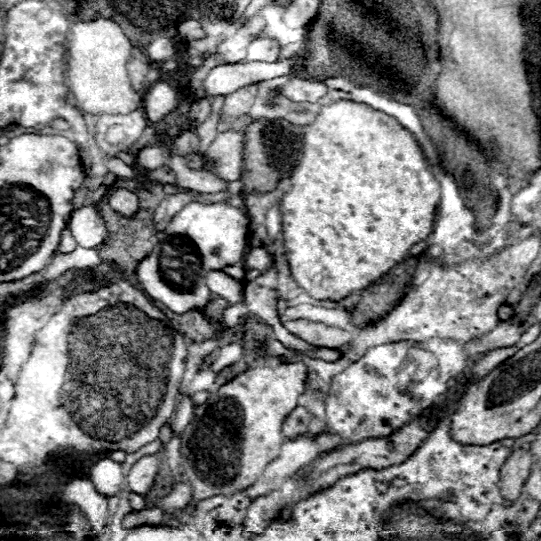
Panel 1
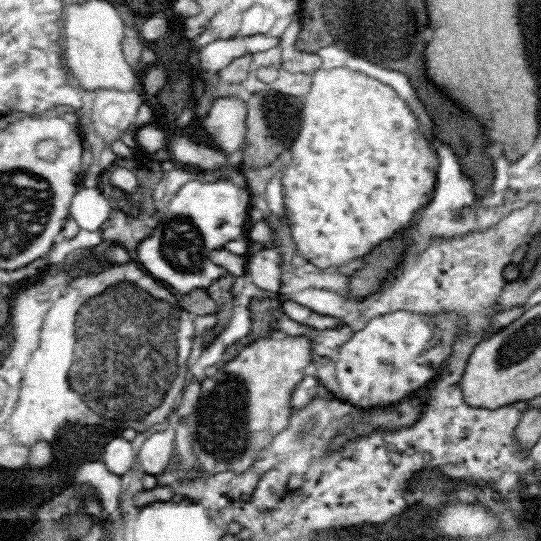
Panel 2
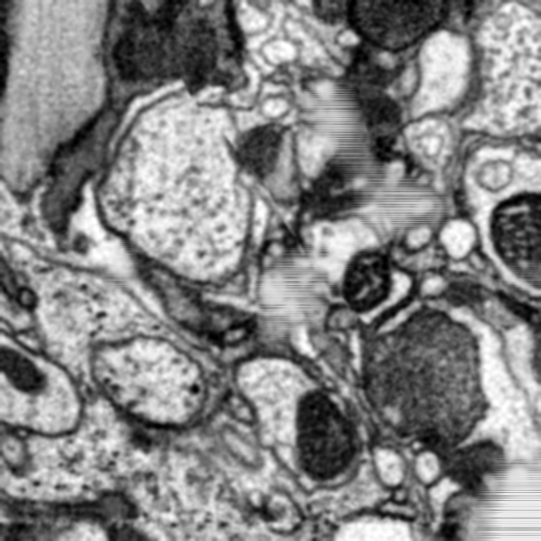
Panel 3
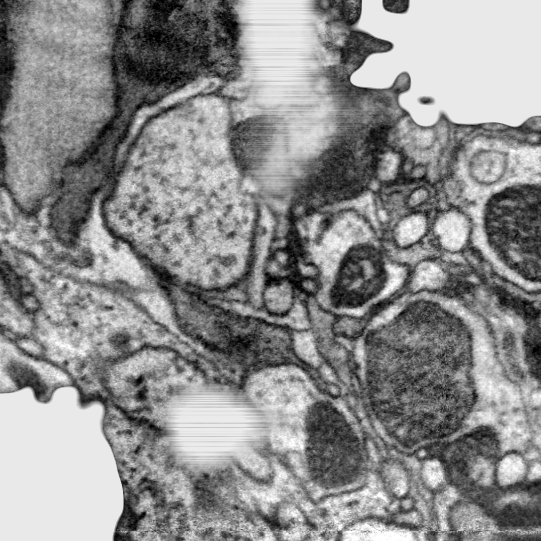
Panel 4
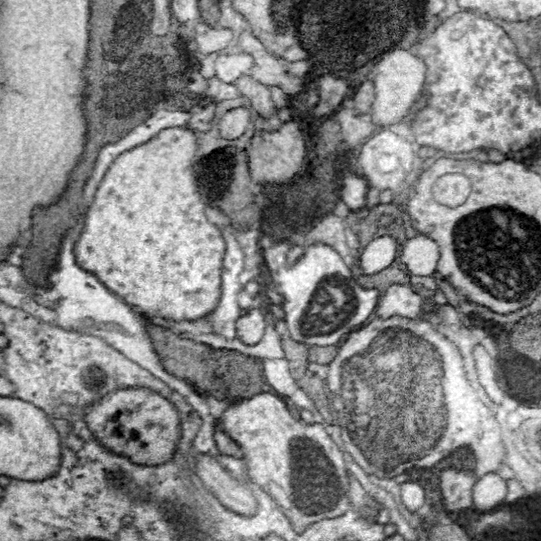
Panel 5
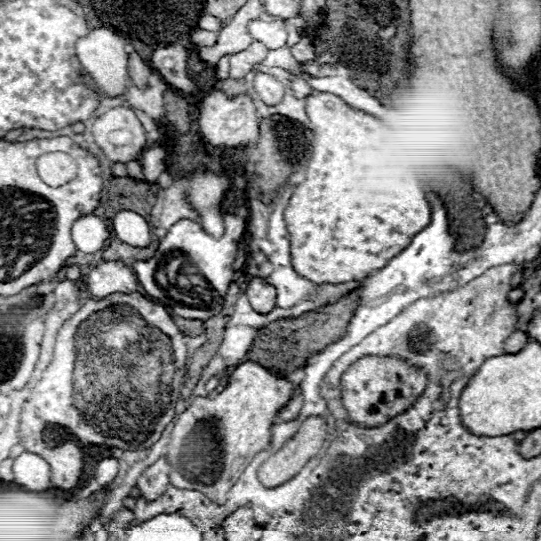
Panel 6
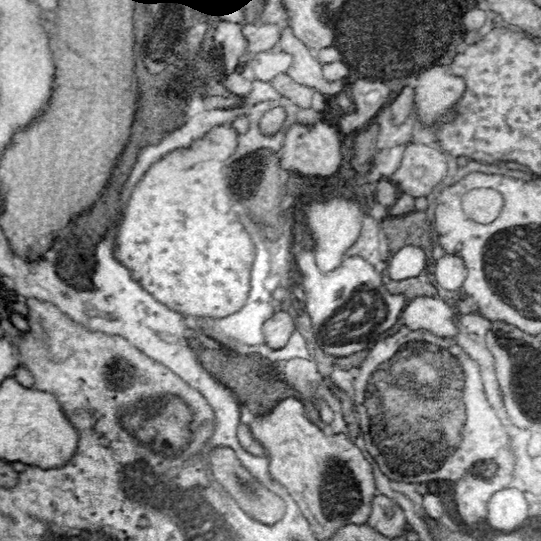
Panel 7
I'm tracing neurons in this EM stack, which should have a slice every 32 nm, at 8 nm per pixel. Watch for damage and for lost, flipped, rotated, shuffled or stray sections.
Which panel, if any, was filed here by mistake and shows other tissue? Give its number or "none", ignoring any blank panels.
none

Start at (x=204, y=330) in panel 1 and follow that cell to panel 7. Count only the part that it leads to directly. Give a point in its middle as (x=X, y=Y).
(x=348, y=362)

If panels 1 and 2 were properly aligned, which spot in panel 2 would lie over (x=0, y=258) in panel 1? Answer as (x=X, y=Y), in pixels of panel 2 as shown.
(x=3, y=242)

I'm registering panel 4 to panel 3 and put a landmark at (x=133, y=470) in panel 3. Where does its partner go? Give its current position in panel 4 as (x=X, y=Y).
(x=139, y=479)

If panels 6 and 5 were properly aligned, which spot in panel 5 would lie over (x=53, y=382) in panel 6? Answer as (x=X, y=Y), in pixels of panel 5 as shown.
(x=462, y=404)

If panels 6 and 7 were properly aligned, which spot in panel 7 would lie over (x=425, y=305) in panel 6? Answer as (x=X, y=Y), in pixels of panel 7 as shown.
(x=114, y=339)

